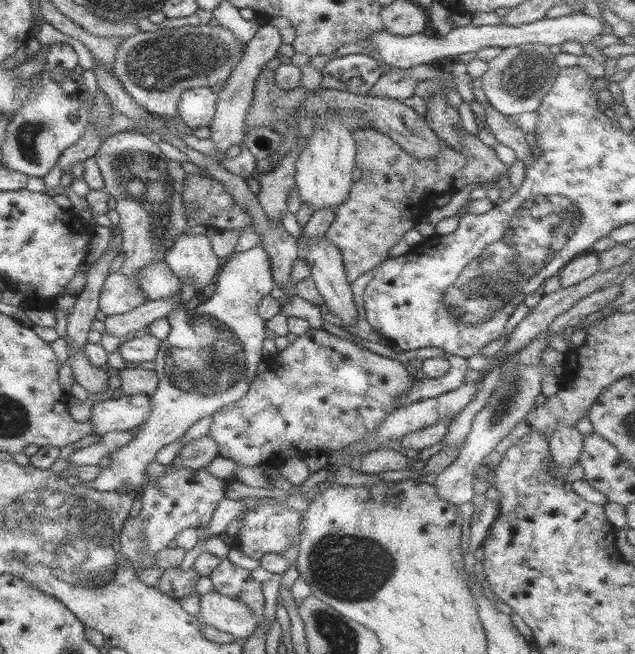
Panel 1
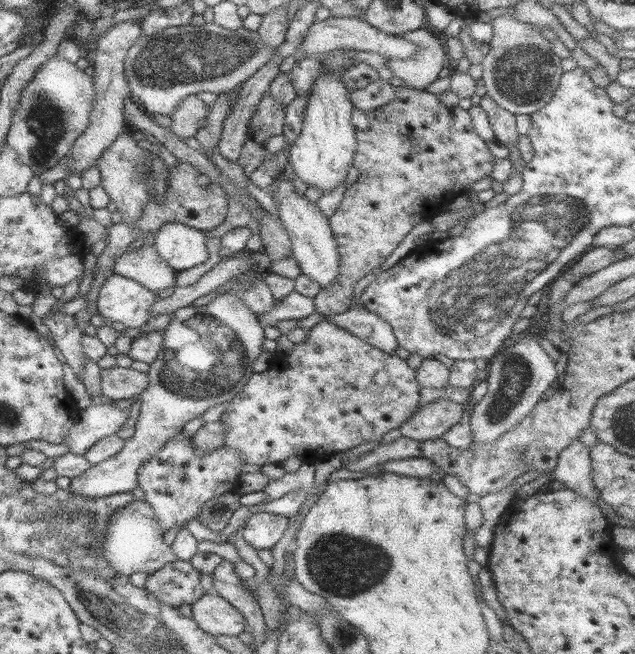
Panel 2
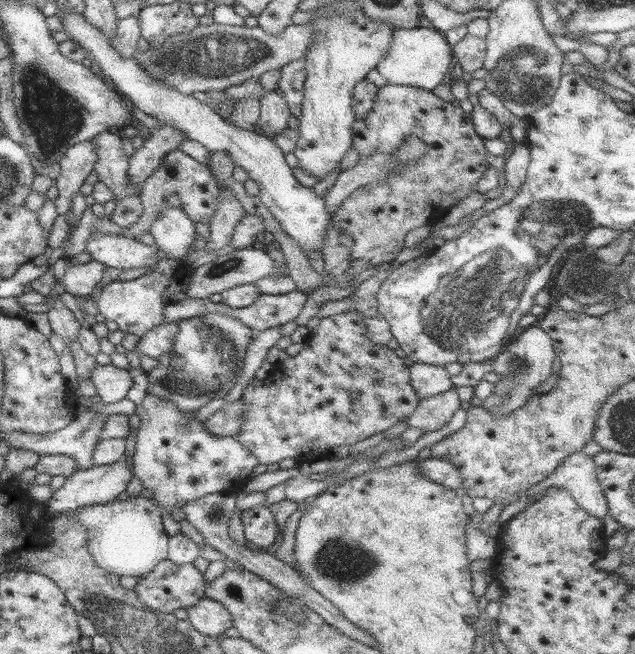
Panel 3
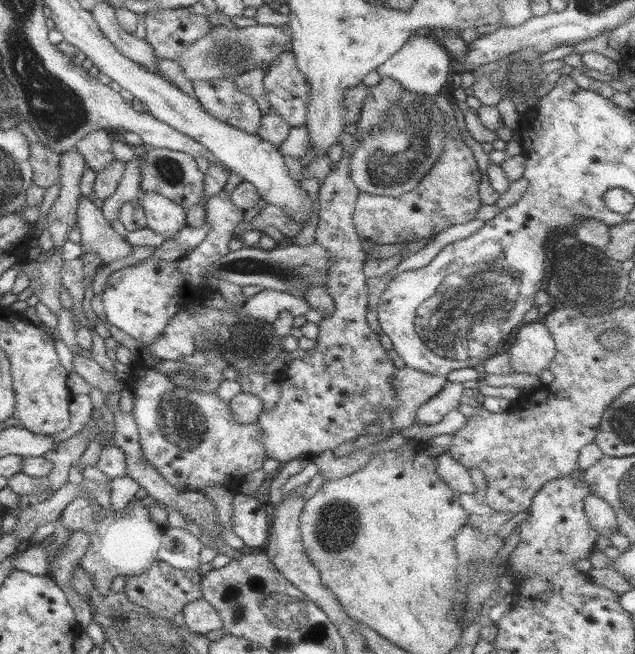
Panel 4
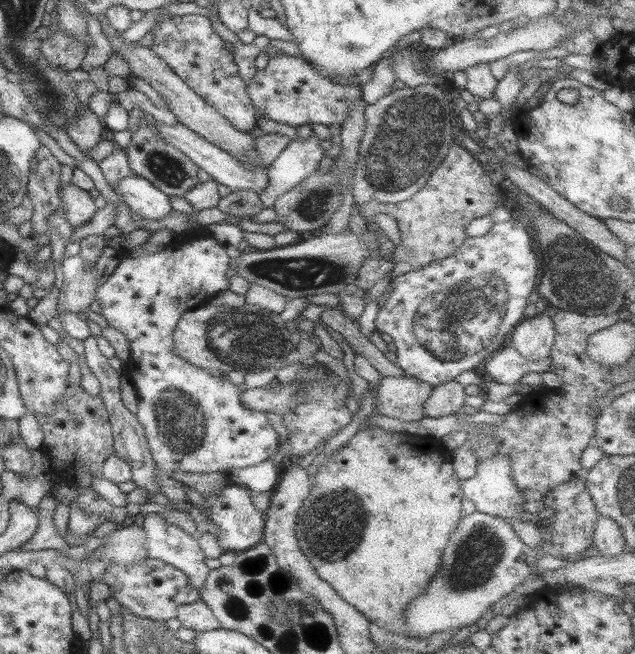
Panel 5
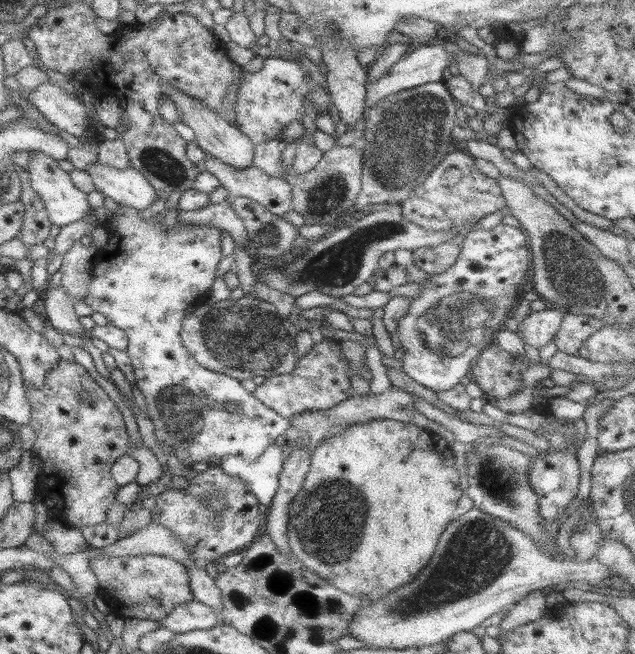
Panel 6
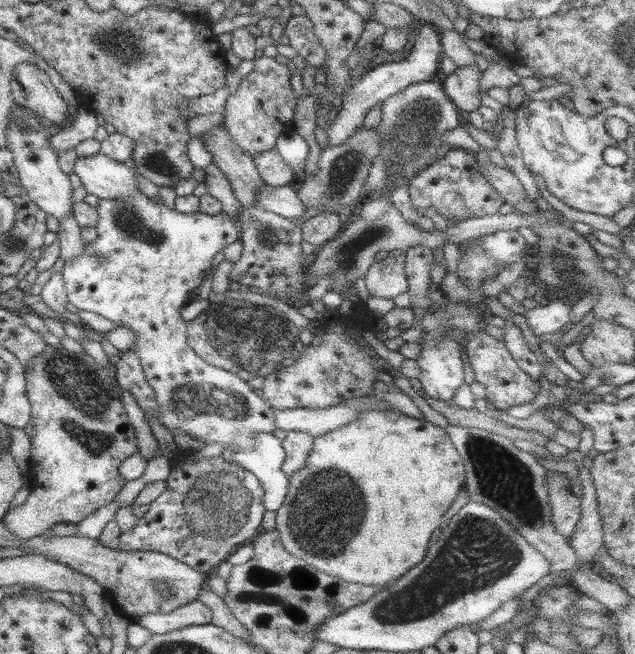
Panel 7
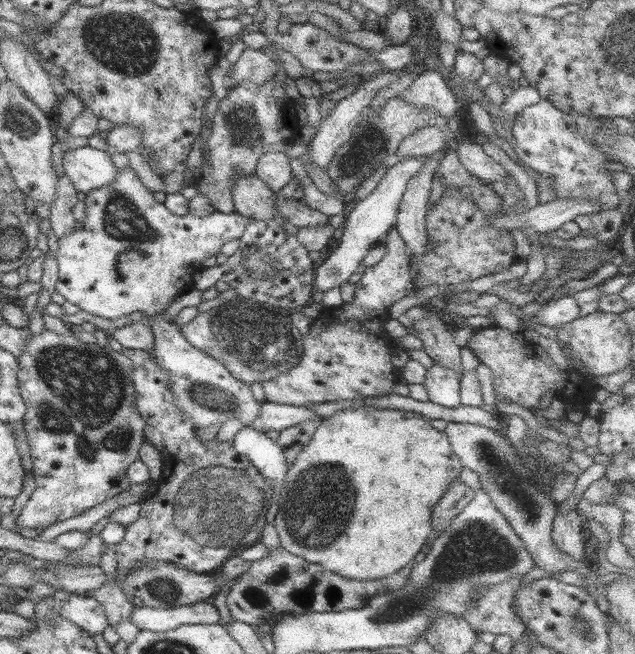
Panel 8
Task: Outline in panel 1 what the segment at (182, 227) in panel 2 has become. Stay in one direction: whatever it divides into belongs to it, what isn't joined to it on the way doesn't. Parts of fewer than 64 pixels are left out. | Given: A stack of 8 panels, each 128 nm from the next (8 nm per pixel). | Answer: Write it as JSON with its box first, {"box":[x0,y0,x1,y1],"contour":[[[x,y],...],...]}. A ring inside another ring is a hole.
{"box":[164,232,220,292],"contour":[[[188,232],[180,234],[172,248],[166,252],[164,260],[180,280],[190,280],[196,290],[203,289],[210,292],[216,281],[216,274],[220,272],[220,257],[213,251],[211,240],[206,235],[193,235]]]}

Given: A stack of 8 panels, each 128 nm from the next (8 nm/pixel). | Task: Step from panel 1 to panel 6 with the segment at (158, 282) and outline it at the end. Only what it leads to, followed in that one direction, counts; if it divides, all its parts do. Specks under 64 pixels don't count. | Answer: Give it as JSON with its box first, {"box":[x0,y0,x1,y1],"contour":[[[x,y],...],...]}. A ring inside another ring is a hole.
{"box":[28,150,92,227],"contour":[[[30,150],[29,153],[28,170],[31,188],[38,194],[39,199],[44,201],[46,212],[52,224],[57,224],[59,227],[66,226],[82,219],[89,210],[92,210],[88,204],[88,196],[76,188],[72,183],[70,174],[64,172],[58,165],[58,160],[54,160],[52,156],[42,152],[34,152],[34,150]]]}

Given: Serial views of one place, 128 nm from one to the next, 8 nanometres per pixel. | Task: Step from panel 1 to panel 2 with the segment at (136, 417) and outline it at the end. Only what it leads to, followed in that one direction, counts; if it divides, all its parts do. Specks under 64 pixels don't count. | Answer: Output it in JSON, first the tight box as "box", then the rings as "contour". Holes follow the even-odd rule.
{"box":[62,401,128,455],"contour":[[[95,401],[79,412],[78,422],[70,428],[62,444],[69,447],[69,452],[84,455],[86,451],[104,436],[116,434],[128,420],[128,410],[121,410],[111,402]]]}

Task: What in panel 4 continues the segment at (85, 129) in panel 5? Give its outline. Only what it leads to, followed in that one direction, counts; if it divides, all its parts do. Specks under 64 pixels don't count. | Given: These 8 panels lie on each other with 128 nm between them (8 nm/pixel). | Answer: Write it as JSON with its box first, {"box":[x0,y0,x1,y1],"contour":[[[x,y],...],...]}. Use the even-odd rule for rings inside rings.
{"box":[74,130,115,174],"contour":[[[96,130],[79,140],[74,148],[80,151],[88,168],[97,174],[115,160],[112,142],[112,137],[105,130]]]}

